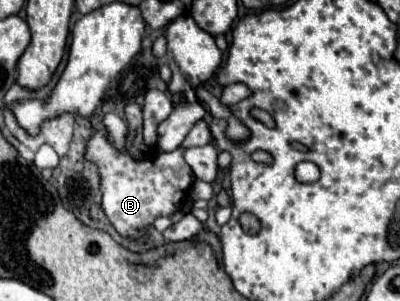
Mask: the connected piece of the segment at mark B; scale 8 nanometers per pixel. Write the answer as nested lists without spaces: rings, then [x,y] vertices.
[[[198,120],[188,132],[182,146],[170,154],[152,154],[144,160],[134,160],[128,152],[118,152],[108,140],[106,134],[96,132],[88,142],[86,158],[98,164],[100,170],[100,190],[102,190],[102,208],[114,228],[128,238],[142,236],[142,228],[152,224],[156,216],[172,214],[180,208],[180,202],[186,190],[194,182],[191,168],[182,158],[182,150],[188,146],[204,146],[212,142],[210,128],[204,120]]]

